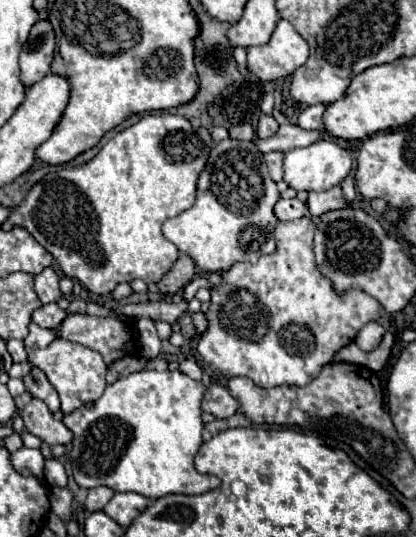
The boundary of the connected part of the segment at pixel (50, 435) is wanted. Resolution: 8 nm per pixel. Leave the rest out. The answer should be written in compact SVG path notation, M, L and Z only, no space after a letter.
M31 400L23 412L21 418L25 422L25 430L37 438L41 438L41 442L47 444L69 444L71 442L71 430L61 422L55 420L53 414L49 412L49 408L43 404L43 400Z

